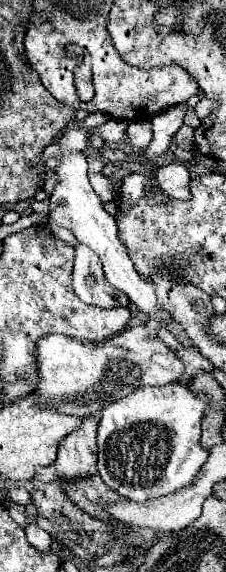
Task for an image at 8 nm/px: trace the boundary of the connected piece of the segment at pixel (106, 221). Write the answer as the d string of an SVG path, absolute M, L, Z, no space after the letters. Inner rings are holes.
M71 153L67 157L59 159L59 167L55 169L55 173L59 175L59 185L55 187L53 195L49 197L51 203L51 213L49 217L57 223L63 225L67 229L73 231L73 235L85 243L87 247L91 247L103 263L103 271L107 281L123 291L135 305L139 311L143 311L149 317L159 317L159 313L167 313L165 307L159 303L153 283L151 281L143 281L141 275L135 271L131 257L125 251L125 245L119 241L117 237L117 223L115 217L111 213L105 211L99 195L93 191L93 187L89 185L89 177L87 177L87 159L83 153Z

